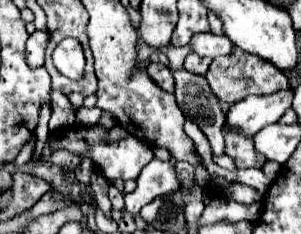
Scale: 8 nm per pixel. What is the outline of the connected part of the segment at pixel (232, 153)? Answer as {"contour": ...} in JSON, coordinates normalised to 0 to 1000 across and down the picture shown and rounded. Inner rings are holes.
{"contour":[[[754,526],[741,534],[741,585],[748,585],[748,662],[761,662],[787,714],[867,722],[887,697],[887,679],[847,645],[841,585],[794,577],[794,560],[774,560],[767,543],[754,543]]]}

